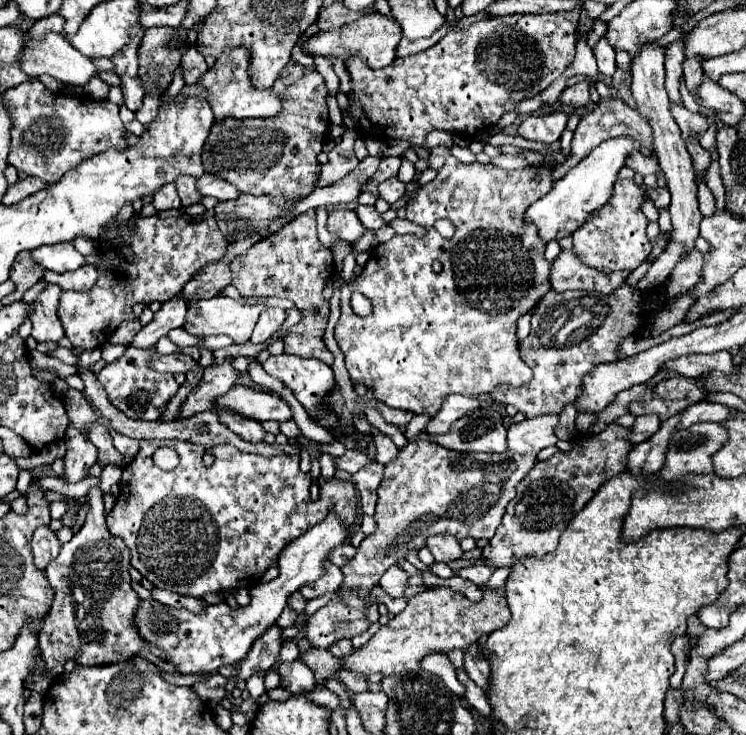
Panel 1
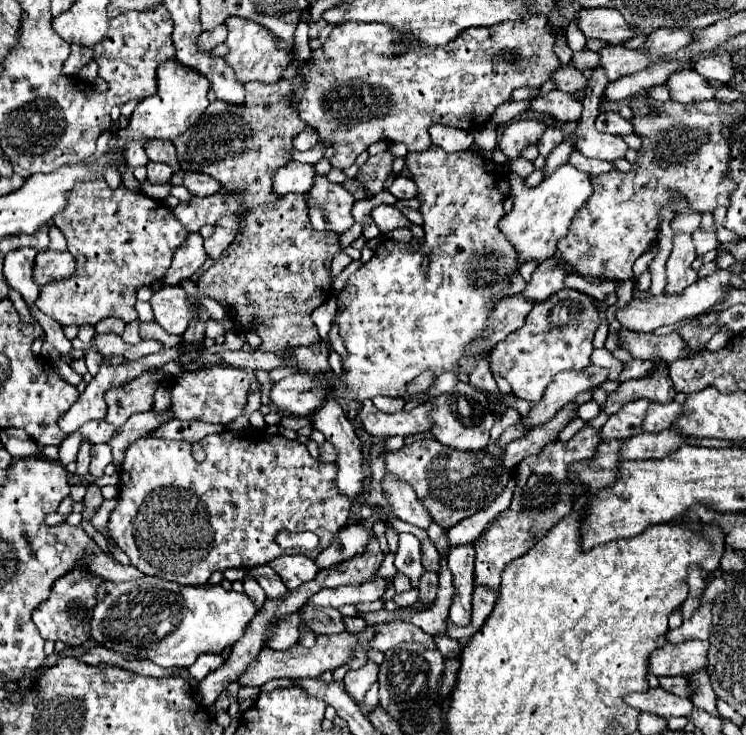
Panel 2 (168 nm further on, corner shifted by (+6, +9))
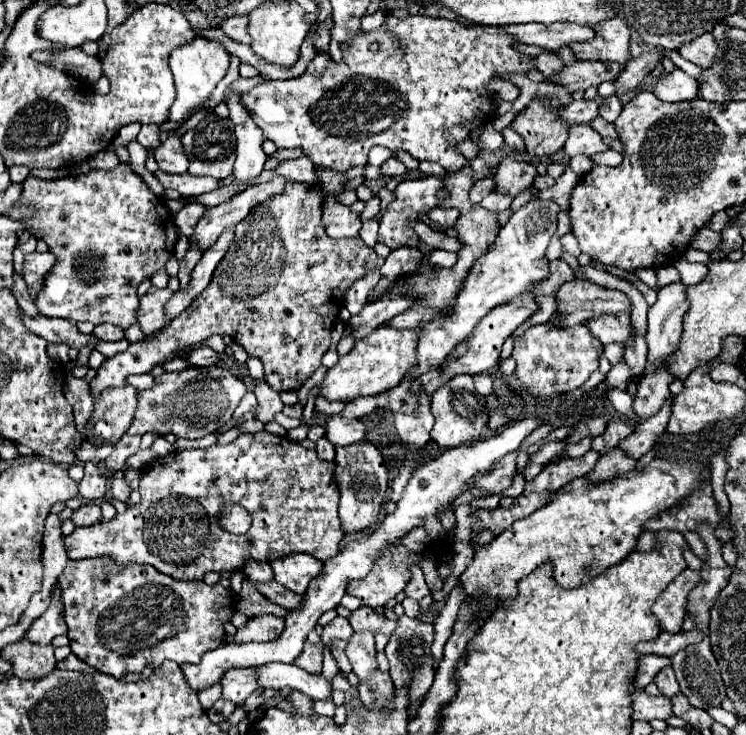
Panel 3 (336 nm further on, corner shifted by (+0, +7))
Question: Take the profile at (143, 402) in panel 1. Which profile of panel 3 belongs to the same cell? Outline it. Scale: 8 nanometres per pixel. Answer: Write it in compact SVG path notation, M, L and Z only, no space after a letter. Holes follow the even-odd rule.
M109 387L103 399L95 403L91 413L91 427L87 427L87 441L91 443L117 443L133 421L137 409L137 389Z

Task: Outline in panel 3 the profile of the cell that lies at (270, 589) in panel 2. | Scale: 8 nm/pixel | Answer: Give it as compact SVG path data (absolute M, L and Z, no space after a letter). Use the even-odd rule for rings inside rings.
M247 561L243 565L243 573L251 579L251 581L261 581L261 583L267 583L267 581L273 581L273 571L269 567L269 563L259 563L259 561Z

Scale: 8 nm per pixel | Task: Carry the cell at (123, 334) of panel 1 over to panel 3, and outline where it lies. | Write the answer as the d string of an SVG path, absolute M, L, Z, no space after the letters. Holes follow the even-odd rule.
M97 325L93 329L93 335L99 341L119 341L119 339L123 339L123 329L119 329L115 325Z

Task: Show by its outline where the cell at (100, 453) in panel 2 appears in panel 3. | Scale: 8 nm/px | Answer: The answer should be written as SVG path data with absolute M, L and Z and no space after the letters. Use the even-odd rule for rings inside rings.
M85 463L85 477L79 483L79 495L87 501L103 499L107 495L107 481L99 475L95 463Z

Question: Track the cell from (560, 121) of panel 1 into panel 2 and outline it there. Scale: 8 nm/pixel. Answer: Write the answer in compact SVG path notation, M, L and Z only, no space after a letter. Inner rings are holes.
M519 119L511 121L501 135L499 149L507 155L507 159L519 157L521 149L527 145L537 145L539 137L545 133L547 123L541 119Z

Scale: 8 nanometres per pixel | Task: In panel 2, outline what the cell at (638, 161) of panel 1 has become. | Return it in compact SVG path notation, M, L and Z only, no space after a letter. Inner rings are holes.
M595 67L593 75L589 79L589 89L583 99L583 115L581 115L581 125L577 129L575 145L587 157L615 161L615 159L625 159L629 145L621 137L595 131L595 115L597 115L597 107L599 107L599 97L603 95L607 83L609 81L607 81L607 75L603 73L603 69Z

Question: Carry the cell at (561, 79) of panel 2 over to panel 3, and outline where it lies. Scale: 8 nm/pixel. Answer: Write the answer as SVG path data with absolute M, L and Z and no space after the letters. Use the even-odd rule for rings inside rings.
M541 53L541 55L537 55L537 57L533 57L535 59L535 67L543 73L543 75L547 75L547 77L551 77L551 75L555 75L555 71L559 71L561 67L563 67L563 63L561 63L561 59L557 57L557 55L553 55L553 53Z

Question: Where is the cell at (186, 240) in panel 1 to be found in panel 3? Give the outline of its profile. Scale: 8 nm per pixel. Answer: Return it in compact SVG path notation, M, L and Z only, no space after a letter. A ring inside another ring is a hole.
M119 163L111 171L91 169L89 173L53 181L29 175L23 183L19 205L33 207L37 211L35 217L21 219L21 223L27 223L27 231L37 235L37 239L43 239L57 259L35 299L39 313L45 317L61 317L69 321L91 321L93 325L113 323L121 329L133 325L139 305L139 283L149 279L159 269L165 269L165 263L171 259L177 241L173 215L163 205L163 201L149 191L147 183L135 175L127 163Z

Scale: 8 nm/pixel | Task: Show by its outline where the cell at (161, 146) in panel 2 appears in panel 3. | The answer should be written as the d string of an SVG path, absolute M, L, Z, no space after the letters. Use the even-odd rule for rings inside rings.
M141 125L141 131L137 135L137 141L143 145L143 147L149 147L149 145L155 145L159 147L159 127L157 125Z

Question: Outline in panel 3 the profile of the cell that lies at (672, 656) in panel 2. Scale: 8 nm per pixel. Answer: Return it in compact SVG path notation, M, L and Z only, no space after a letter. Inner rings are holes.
M643 655L641 661L637 663L637 671L633 675L633 685L635 689L645 689L653 677L663 669L671 665L671 659L667 657L659 657L659 655Z

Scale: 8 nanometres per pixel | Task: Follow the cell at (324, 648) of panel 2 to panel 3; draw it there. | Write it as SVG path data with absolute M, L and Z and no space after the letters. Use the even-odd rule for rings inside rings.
M251 669L225 671L223 679L219 683L223 687L223 699L235 703L237 707L241 707L243 701L257 689L255 671L251 671Z

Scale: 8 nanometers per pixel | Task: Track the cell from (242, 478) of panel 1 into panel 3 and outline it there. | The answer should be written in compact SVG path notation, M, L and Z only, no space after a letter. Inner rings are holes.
M259 431L259 433L253 433L253 435L239 435L233 443L223 445L223 447L221 445L211 445L209 449L173 451L171 455L167 455L163 459L157 459L157 461L153 461L151 465L147 465L143 469L139 493L141 493L141 501L137 505L127 507L123 513L117 513L111 521L101 521L101 523L91 525L91 527L75 527L75 531L71 535L63 537L63 545L65 545L67 557L69 559L85 559L85 557L109 555L109 557L113 557L119 563L129 563L129 561L149 563L157 571L161 571L161 573L165 573L165 575L169 575L169 577L173 577L177 581L201 581L207 571L235 571L235 569L241 569L247 559L257 559L257 561L267 561L269 563L269 561L275 561L275 559L291 555L291 553L307 553L307 555L317 557L319 561L327 561L329 557L335 557L339 553L341 539L345 537L345 533L341 529L339 513L337 513L337 509L339 509L339 487L335 487L335 463L327 463L327 461L319 459L315 449L303 449L299 443L291 443L291 441L283 439L283 437L271 435L267 431ZM225 503L239 503L253 517L253 525L251 525L251 529L245 535L231 535L231 533L221 529L217 513L219 513L219 509Z

